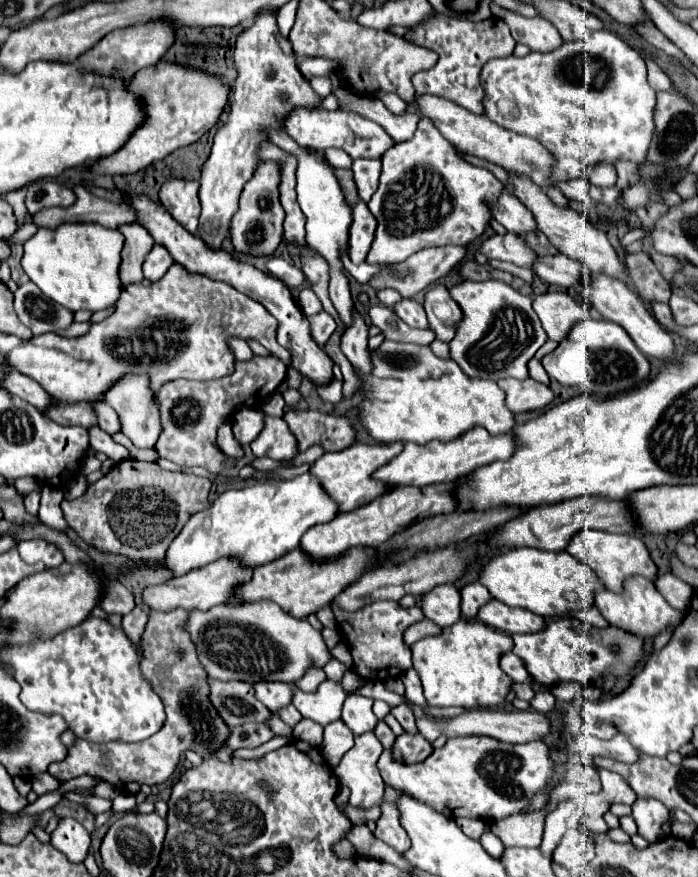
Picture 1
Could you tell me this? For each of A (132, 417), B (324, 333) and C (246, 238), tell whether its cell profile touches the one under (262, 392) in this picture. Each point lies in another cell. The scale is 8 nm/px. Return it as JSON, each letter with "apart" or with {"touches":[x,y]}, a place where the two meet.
{"A":{"touches":[159,419]},"B":"apart","C":"apart"}

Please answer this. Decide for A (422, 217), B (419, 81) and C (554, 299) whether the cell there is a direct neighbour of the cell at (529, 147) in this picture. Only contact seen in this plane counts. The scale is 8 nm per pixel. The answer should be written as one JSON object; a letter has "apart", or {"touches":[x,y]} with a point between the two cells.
{"A":{"touches":[440,133]},"B":{"touches":[451,101]},"C":"apart"}

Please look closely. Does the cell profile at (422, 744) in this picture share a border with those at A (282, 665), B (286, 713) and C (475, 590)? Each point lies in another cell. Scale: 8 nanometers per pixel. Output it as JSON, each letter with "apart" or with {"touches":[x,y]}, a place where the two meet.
{"A":"apart","B":"apart","C":"apart"}

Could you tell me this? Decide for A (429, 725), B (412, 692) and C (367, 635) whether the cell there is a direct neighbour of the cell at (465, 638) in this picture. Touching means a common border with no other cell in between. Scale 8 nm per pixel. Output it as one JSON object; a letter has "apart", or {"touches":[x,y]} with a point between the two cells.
{"A":{"touches":[485,708]},"B":{"touches":[421,684]},"C":{"touches":[411,656]}}

